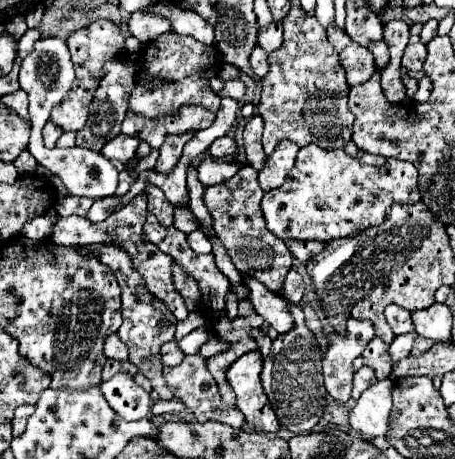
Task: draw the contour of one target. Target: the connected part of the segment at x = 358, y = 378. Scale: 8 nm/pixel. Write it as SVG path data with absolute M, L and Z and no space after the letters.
M362 366L356 374L354 374L354 388L352 388L352 398L354 400L358 400L358 396L368 388L368 386L372 386L372 384L376 384L378 380L376 380L376 376L374 376L374 372L368 368L368 366Z

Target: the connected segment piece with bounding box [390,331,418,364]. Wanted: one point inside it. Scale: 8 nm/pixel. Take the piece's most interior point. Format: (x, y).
(400, 348)

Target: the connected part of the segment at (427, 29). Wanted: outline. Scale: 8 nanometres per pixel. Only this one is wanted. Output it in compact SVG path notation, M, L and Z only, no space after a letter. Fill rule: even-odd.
M428 20L428 22L422 26L422 32L420 32L422 44L428 44L428 40L436 36L436 30L438 30L438 20Z

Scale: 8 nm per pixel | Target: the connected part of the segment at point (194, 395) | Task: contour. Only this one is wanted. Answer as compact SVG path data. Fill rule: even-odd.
M194 354L194 356L184 356L182 364L180 366L174 366L174 368L164 368L164 378L166 378L166 384L168 388L172 390L172 394L180 400L184 400L184 404L188 406L188 410L194 412L196 420L198 422L206 422L206 420L218 420L218 422L224 422L232 428L242 428L244 424L244 416L242 412L238 412L236 406L228 406L222 402L220 394L218 394L218 386L216 386L216 380L212 378L212 374L208 372L206 368L206 360L204 356L200 354Z

